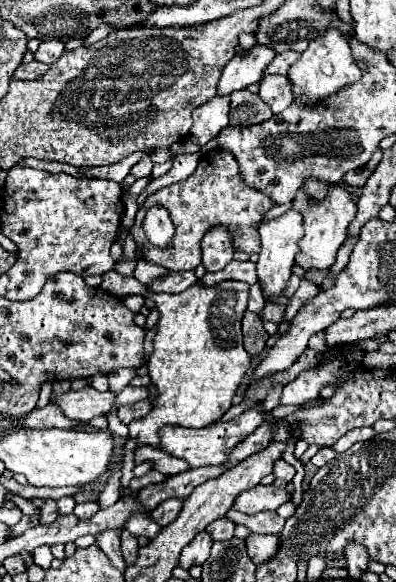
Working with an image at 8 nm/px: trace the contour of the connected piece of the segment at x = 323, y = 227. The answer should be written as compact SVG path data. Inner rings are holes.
M328 183L326 197L322 201L314 201L300 187L296 197L294 197L294 201L292 201L292 207L296 211L300 211L302 219L304 219L304 237L298 241L300 253L296 257L296 265L302 265L304 269L330 267L336 261L336 253L338 253L340 245L344 243L344 239L348 235L348 225L350 225L352 217L356 215L354 195L340 183Z

